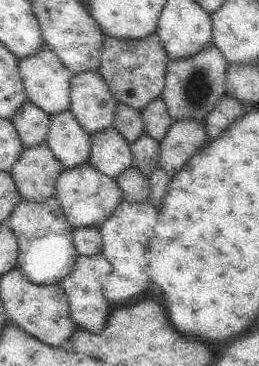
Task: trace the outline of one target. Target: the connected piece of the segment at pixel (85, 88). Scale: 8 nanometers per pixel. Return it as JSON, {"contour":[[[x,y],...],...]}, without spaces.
{"contour":[[[84,71],[71,79],[69,109],[88,135],[114,127],[118,105],[99,71]]]}

